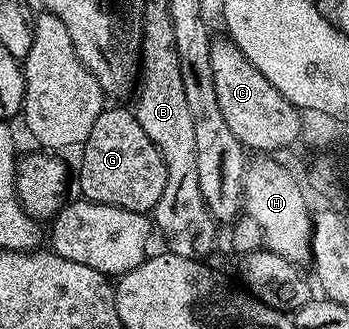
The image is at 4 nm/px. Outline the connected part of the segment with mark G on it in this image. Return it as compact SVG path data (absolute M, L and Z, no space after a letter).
M106 107L95 118L91 134L87 134L81 152L80 195L95 203L122 207L123 210L152 213L163 198L163 186L167 186L167 166L155 142L147 138L136 115L125 108Z

